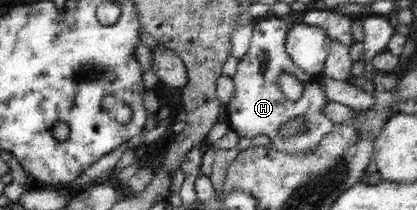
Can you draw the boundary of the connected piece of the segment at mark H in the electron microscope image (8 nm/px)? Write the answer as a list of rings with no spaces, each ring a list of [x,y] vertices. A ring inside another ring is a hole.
[[[281,16],[263,19],[254,25],[253,38],[247,55],[239,61],[237,73],[233,75],[233,98],[227,113],[229,129],[239,137],[252,139],[258,135],[267,135],[272,147],[277,151],[309,152],[313,151],[324,135],[333,131],[334,123],[323,113],[323,106],[330,102],[323,96],[322,86],[316,77],[297,68],[289,58],[285,48],[286,36],[291,25]],[[282,73],[297,77],[301,84],[307,86],[298,101],[290,101],[279,89],[277,80]],[[301,117],[301,129],[289,137],[278,137],[279,128],[290,119]],[[305,130],[305,133],[302,131]]]

